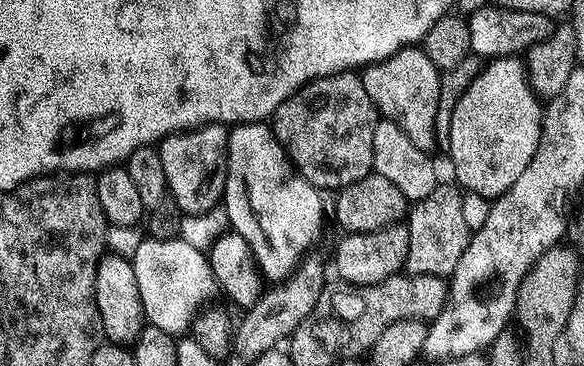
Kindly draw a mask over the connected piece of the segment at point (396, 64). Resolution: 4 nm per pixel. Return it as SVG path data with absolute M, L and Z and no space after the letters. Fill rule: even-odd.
M405 47L384 61L363 66L360 78L377 114L383 120L393 121L398 127L402 127L402 131L406 131L406 136L414 142L414 147L432 151L438 145L436 115L440 75L441 70L434 63L430 63L423 48Z

